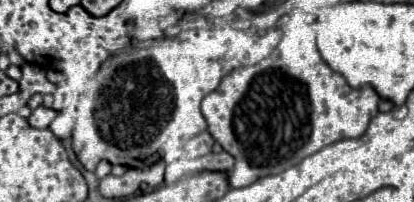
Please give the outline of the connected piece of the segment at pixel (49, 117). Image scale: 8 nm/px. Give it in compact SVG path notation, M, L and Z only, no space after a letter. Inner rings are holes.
M38 106L38 108L32 112L32 116L28 118L28 122L30 122L30 126L34 126L34 128L48 128L50 122L54 120L54 116L56 116L54 110L44 108L44 106Z

